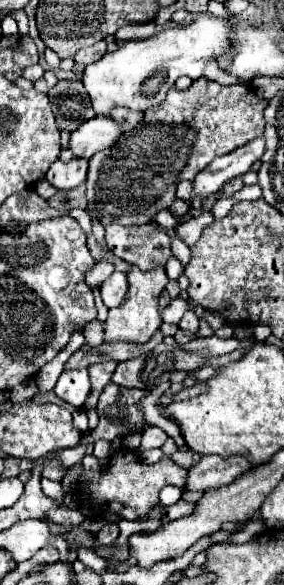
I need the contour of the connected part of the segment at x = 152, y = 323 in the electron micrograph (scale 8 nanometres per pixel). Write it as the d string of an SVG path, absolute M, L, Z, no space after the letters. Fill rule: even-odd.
M130 265L128 271L128 293L124 301L108 311L108 319L104 323L106 341L132 341L132 343L148 343L150 337L160 329L162 317L158 313L158 297L166 287L168 277L162 265L152 267L150 271L140 271L136 265Z

